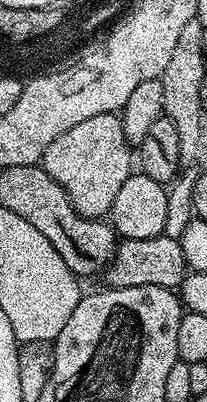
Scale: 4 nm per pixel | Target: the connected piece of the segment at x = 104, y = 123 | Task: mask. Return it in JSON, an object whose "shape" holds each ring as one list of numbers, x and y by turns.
{"shape":[[100,114,91,116,91,120,83,120,71,128,67,128,51,144,47,144,45,155,40,165,67,192,73,207,88,218,104,219,108,215,111,204,115,204,115,195,123,188,123,180,127,180,135,170,135,158,129,155,131,143,123,132,123,124,117,114]]}

